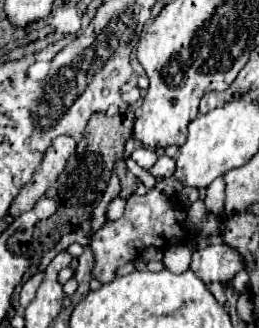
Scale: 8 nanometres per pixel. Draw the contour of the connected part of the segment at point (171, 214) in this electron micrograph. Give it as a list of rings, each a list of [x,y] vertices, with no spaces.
[[[154,187],[154,189],[148,189],[144,197],[134,193],[126,203],[124,215],[116,221],[106,221],[96,231],[96,237],[92,237],[90,247],[96,257],[96,267],[92,271],[93,277],[96,277],[100,283],[108,283],[114,279],[114,271],[118,265],[124,265],[136,259],[148,247],[162,249],[162,247],[172,247],[172,245],[188,245],[190,249],[194,249],[194,241],[198,239],[208,239],[208,237],[200,235],[198,231],[194,233],[188,227],[186,209],[180,203],[172,201],[164,191],[158,191]]]

